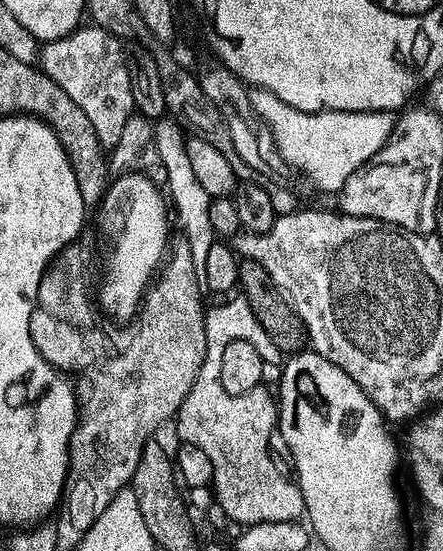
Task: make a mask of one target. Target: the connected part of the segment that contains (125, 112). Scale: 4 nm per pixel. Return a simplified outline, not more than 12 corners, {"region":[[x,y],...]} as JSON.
{"region":[[95,24],[40,54],[41,72],[113,147],[136,112],[124,42]]}

